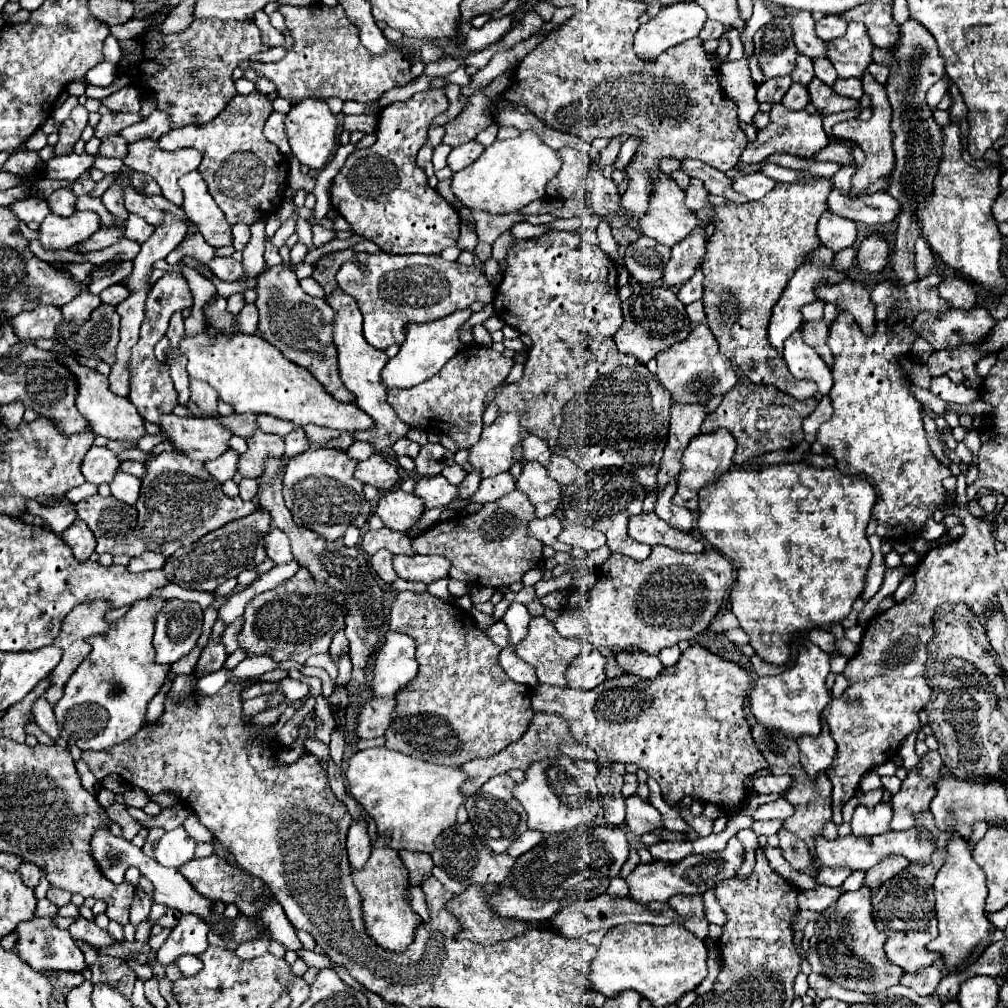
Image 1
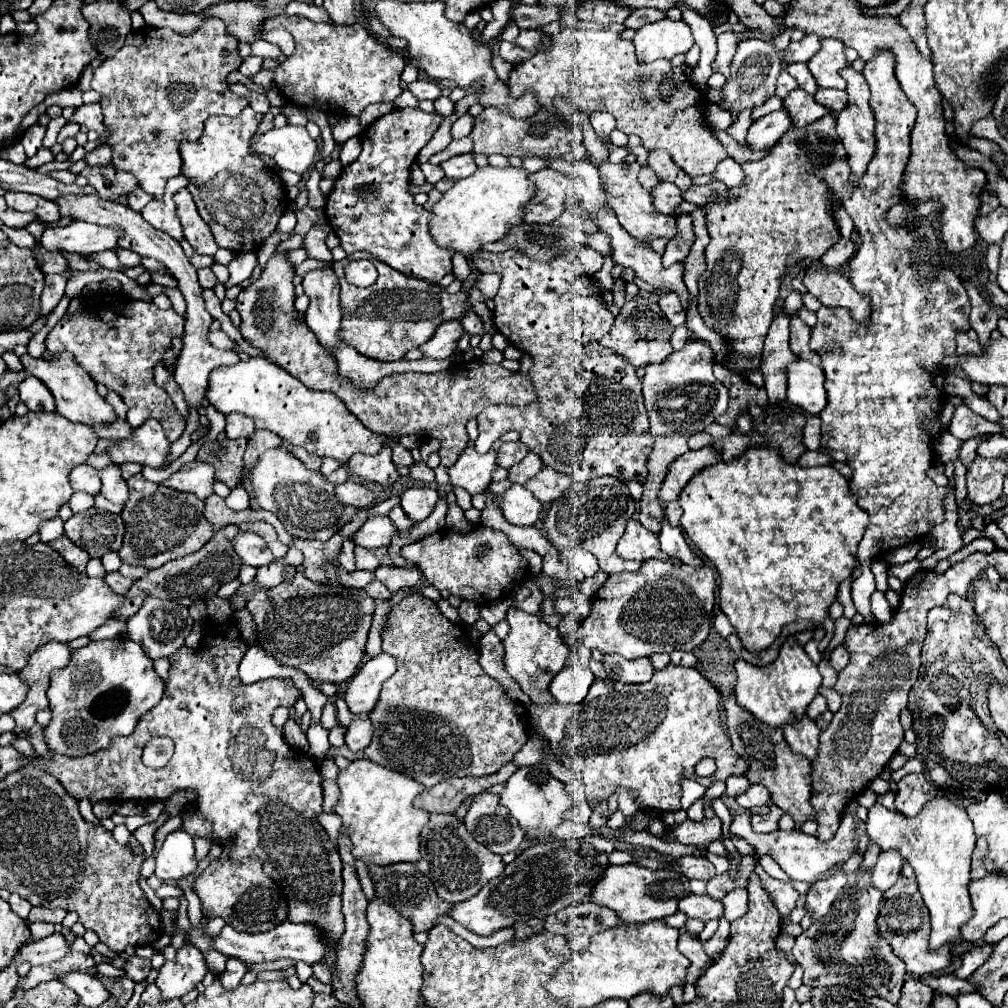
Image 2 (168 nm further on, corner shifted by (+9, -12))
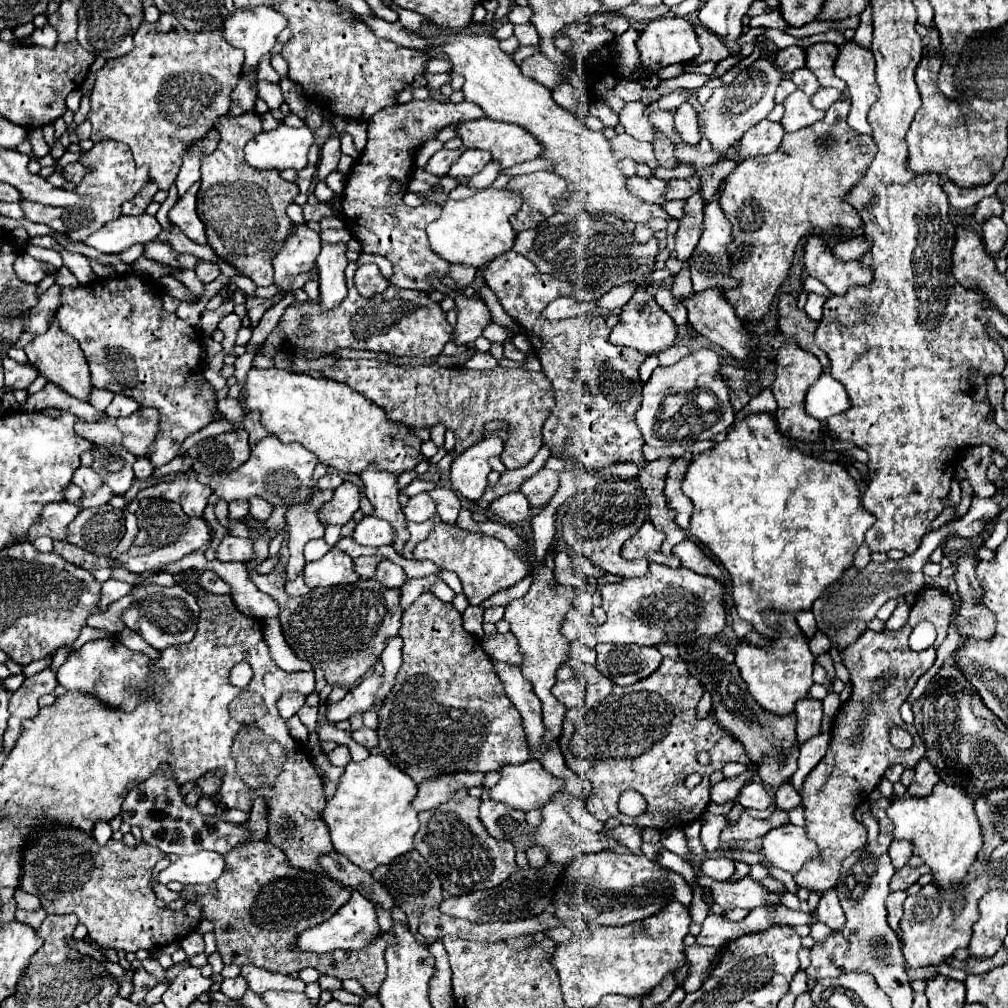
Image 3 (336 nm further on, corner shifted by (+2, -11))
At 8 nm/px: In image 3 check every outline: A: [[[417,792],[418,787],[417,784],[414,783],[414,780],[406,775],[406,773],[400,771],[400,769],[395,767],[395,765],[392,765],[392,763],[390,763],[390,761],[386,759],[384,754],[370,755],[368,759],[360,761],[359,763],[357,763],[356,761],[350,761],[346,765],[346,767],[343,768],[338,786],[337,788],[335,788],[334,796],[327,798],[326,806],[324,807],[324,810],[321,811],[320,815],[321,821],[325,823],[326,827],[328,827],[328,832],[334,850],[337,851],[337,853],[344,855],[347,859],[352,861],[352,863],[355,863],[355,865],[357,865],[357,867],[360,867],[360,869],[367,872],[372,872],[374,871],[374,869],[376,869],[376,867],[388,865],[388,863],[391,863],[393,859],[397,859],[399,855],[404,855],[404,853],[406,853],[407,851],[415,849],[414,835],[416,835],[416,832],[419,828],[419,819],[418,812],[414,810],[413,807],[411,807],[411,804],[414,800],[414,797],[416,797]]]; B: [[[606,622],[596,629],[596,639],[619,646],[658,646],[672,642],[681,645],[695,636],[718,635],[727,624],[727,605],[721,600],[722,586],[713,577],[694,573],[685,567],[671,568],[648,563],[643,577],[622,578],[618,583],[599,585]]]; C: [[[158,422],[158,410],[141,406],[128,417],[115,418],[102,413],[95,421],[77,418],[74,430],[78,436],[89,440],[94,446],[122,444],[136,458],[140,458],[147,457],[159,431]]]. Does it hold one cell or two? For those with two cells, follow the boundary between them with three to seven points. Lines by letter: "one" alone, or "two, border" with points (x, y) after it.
A: one
B: one
C: one

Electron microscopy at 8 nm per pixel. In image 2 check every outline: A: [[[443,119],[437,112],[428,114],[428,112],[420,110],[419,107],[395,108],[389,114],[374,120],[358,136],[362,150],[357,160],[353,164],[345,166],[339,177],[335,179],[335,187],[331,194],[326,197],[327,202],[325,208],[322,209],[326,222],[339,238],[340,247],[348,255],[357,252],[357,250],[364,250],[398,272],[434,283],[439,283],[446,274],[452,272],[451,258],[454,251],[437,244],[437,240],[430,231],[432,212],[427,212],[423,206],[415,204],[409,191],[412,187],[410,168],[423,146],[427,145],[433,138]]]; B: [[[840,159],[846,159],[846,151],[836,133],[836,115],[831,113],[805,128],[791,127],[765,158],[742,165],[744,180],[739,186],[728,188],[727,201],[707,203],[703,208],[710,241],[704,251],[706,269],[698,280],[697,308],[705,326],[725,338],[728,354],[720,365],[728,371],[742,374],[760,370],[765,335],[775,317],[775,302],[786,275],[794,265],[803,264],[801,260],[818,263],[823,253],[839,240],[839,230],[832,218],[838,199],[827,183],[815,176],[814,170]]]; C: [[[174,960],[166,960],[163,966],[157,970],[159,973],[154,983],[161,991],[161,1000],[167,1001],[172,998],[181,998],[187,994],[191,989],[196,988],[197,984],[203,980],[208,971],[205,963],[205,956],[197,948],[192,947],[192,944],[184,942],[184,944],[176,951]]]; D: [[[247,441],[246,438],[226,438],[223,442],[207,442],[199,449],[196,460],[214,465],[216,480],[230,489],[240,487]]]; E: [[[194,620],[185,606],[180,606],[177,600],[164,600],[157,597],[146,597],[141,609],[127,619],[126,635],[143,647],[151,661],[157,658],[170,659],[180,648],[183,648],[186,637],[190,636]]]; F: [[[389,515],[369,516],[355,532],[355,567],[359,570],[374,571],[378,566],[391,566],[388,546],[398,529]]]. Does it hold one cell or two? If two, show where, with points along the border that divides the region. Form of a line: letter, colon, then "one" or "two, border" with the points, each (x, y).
A: one
B: one
C: one
D: one
E: one
F: two, border (355, 545), (362, 545), (364, 547), (384, 545), (387, 547)

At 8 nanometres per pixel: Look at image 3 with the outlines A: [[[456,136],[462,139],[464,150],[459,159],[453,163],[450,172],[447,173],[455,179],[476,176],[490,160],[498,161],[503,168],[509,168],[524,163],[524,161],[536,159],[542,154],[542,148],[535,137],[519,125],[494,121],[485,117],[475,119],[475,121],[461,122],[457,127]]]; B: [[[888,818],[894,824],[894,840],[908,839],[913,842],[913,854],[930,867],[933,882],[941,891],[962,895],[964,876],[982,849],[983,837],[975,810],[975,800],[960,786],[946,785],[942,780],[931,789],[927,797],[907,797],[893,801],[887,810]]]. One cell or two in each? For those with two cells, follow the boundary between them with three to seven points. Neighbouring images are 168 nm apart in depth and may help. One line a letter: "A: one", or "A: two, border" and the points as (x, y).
A: two, border (464, 149), (485, 149), (491, 154), (493, 159)
B: one

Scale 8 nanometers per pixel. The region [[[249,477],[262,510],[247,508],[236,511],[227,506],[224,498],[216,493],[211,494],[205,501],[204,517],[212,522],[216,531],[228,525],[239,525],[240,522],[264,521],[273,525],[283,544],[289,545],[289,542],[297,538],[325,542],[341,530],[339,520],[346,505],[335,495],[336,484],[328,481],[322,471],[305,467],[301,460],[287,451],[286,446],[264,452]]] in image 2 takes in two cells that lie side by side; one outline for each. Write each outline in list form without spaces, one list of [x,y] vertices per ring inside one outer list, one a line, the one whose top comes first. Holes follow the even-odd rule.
[[[286,446],[264,452],[249,477],[262,510],[272,512],[293,539],[325,542],[341,530],[339,520],[346,505],[335,495],[336,484],[328,481],[322,471],[305,467],[301,460],[287,451]]]
[[[216,493],[207,497],[205,505],[204,517],[206,517],[207,521],[212,522],[216,531],[228,525],[239,525],[240,522],[264,521],[273,525],[279,540],[281,540],[283,544],[289,545],[289,542],[293,541],[293,536],[290,536],[289,533],[285,531],[283,523],[268,510],[254,511],[251,510],[251,508],[247,508],[247,510],[244,511],[236,511],[229,508],[225,503],[225,499]]]

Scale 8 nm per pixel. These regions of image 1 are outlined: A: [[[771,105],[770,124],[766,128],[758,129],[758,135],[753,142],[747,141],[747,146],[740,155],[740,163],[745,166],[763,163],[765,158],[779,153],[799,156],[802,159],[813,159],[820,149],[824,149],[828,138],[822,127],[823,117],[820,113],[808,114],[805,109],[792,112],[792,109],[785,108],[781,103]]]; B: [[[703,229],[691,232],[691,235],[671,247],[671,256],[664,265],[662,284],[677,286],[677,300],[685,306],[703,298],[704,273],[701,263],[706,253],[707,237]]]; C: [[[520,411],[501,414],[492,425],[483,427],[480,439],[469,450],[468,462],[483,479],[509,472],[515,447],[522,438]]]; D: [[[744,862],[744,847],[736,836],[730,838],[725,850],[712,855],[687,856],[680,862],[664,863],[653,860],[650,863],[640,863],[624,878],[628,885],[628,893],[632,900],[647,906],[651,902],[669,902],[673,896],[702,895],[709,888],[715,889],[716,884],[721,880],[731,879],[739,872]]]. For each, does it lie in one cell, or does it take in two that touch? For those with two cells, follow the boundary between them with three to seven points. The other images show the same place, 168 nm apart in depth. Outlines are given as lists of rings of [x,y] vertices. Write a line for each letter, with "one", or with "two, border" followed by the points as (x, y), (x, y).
A: one
B: two, border (700, 267), (698, 266), (693, 274), (678, 287)
C: one
D: one

